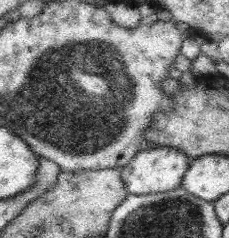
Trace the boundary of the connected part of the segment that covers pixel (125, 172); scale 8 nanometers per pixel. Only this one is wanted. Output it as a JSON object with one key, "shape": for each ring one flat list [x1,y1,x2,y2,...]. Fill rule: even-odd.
{"shape":[[146,145,120,169,120,175,130,194,164,193,182,185,189,160,175,147]]}

